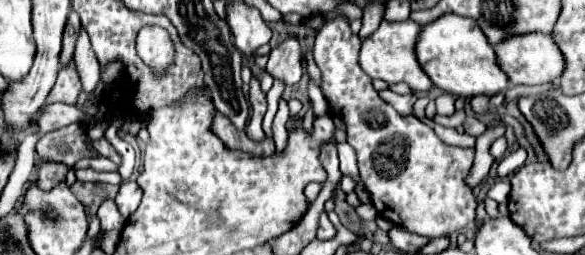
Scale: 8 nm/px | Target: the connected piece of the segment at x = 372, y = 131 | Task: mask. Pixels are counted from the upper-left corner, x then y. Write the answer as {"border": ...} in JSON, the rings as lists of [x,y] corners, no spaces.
{"border":[[[335,16],[315,36],[313,56],[321,70],[321,92],[329,112],[343,118],[347,126],[347,142],[357,152],[359,174],[371,192],[375,210],[415,234],[433,238],[459,232],[473,222],[477,208],[471,188],[463,182],[473,162],[473,150],[443,144],[427,124],[401,116],[383,102],[357,64],[359,46],[361,40],[351,32],[349,20]]]}

